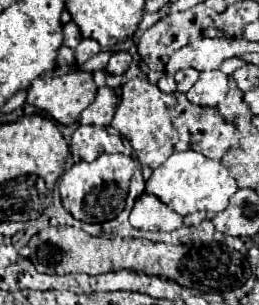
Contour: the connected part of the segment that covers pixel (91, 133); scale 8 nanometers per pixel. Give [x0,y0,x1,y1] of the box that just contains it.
[71,126,109,162]

